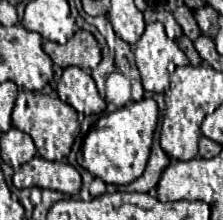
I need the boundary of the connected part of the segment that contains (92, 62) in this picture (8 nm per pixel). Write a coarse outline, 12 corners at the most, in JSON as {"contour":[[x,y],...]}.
{"contour":[[88,31],[60,45],[44,41],[54,65],[92,71],[100,49]]}

